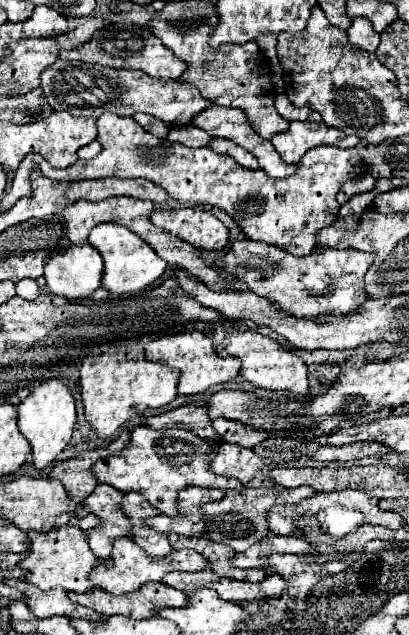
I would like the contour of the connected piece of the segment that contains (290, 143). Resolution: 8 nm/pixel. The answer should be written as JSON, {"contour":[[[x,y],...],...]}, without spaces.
{"contour":[[[293,121],[285,133],[271,139],[277,153],[285,163],[297,163],[315,145],[341,145],[353,147],[355,143],[339,129],[331,129],[325,123]]]}

